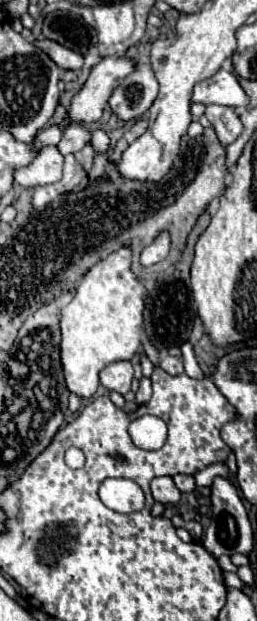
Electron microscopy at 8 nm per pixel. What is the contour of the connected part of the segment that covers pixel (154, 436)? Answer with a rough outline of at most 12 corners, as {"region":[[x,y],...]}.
{"region":[[155,416],[129,424],[129,436],[143,450],[159,450],[167,424]]}

